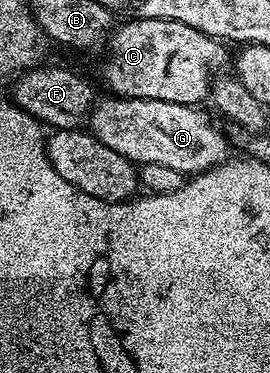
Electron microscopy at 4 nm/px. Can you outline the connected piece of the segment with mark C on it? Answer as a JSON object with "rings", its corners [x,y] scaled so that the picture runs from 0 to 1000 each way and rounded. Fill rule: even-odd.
{"rings":[[[493,48],[463,54],[448,72],[437,67],[430,78],[400,94],[396,137],[404,134],[404,158],[389,166],[389,220],[407,231],[415,249],[441,263],[541,263],[544,268],[619,268],[633,279],[678,279],[681,284],[730,284],[744,271],[770,265],[781,252],[781,233],[793,209],[837,185],[833,177],[833,131],[841,131],[830,110],[767,97],[752,86],[737,86],[722,75],[707,75],[693,64],[663,64],[663,54],[589,54],[585,48]]]}

